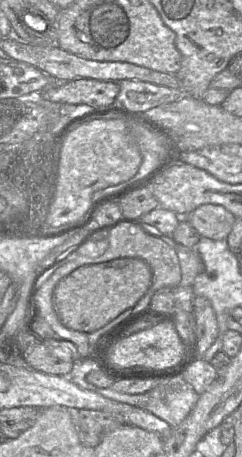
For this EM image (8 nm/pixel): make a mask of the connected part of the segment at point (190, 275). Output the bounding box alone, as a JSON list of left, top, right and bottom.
[139,223,204,286]

